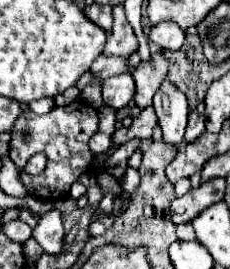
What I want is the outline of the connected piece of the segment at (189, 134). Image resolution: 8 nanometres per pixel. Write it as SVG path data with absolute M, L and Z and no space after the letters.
M203 103L189 113L189 123L187 123L187 131L185 131L185 141L193 143L201 133L205 131L205 119L203 119Z

